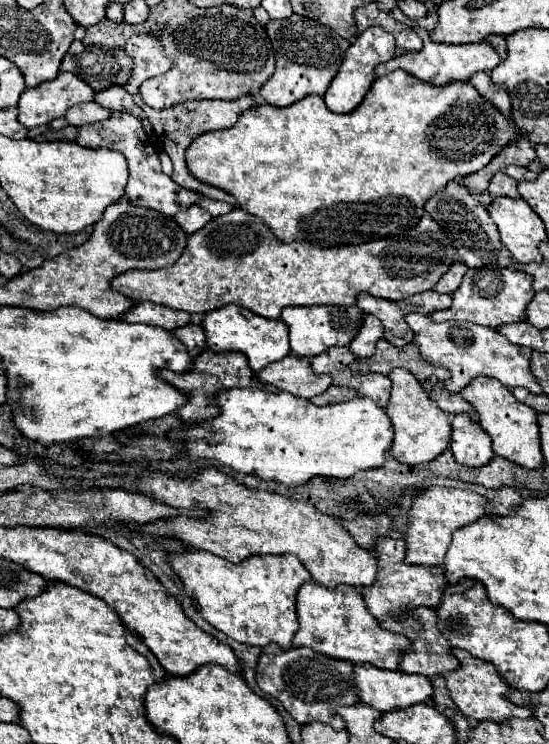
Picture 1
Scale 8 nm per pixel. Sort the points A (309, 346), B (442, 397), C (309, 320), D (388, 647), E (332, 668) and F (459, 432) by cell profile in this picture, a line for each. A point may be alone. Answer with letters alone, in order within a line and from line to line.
A C
B
D
E
F

